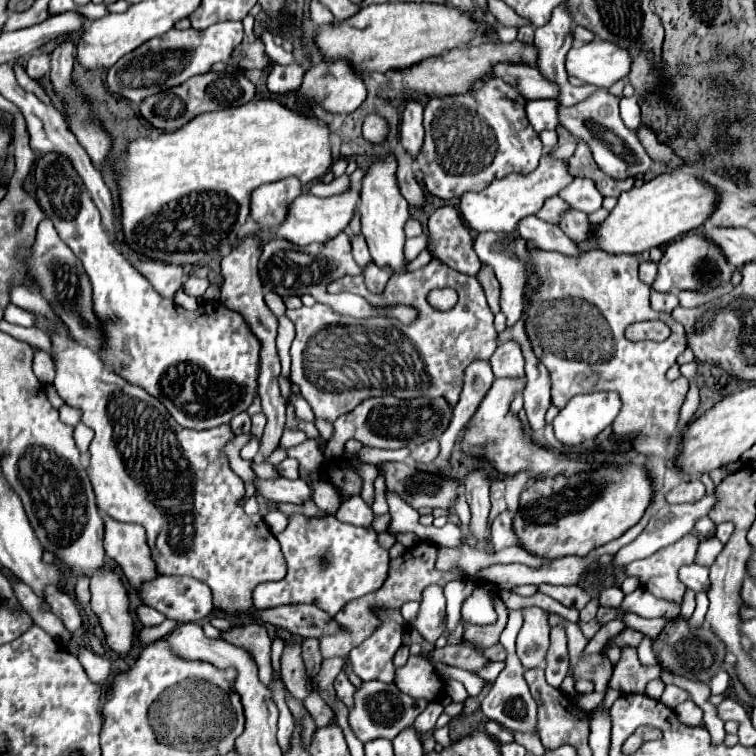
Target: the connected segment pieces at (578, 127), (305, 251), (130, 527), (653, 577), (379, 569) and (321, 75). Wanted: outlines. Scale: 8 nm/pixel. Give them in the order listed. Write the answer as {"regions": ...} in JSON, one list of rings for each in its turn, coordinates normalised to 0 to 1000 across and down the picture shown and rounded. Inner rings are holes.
{"regions":[[[[803,120],[784,123],[784,131],[774,131],[771,136],[761,142],[742,142],[742,165],[758,176],[766,187],[774,187],[784,202],[787,216],[798,229],[803,229],[811,237],[829,237],[840,231],[851,231],[861,221],[861,210],[848,189],[843,184],[843,176],[829,171],[821,152],[819,152],[819,131],[806,126]]],[[[448,308],[443,316],[425,324],[403,324],[393,327],[390,321],[380,321],[380,316],[358,316],[343,343],[343,366],[348,372],[351,385],[364,385],[366,390],[414,390],[419,398],[430,401],[430,382],[440,369],[451,369],[456,364],[475,364],[478,353],[470,348],[464,335],[464,313],[459,308]]],[[[139,681],[136,689],[139,689],[139,731],[160,750],[168,769],[176,776],[181,776],[189,769],[205,766],[208,755],[200,739],[192,700],[187,694],[144,687],[144,681]]],[[[906,708],[903,713],[869,729],[858,739],[832,745],[827,755],[829,761],[843,761],[848,766],[848,774],[856,776],[866,790],[901,798],[906,774],[901,774],[896,755],[901,747],[917,745],[922,721],[925,716],[919,708]]],[[[388,679],[377,702],[366,708],[372,729],[380,739],[380,761],[372,769],[345,771],[337,779],[337,806],[358,806],[369,800],[409,798],[419,800],[435,813],[443,813],[456,798],[483,784],[499,782],[515,753],[515,729],[499,721],[499,705],[456,705],[456,700],[438,700],[433,687]]],[[[459,78],[427,81],[403,97],[403,104],[398,110],[398,128],[393,128],[396,136],[401,136],[403,128],[414,128],[425,134],[425,139],[438,149],[467,149],[483,134],[485,118],[470,89]]]]}

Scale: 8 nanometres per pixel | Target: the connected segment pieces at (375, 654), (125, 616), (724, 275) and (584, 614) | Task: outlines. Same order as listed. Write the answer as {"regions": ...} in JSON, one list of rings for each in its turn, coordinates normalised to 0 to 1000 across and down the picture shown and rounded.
{"regions":[[[[504,806],[499,808],[499,813],[507,821],[504,829],[499,832],[499,837],[493,837],[464,861],[464,877],[475,898],[499,898],[515,903],[522,896],[522,882],[517,872],[522,861],[533,853],[530,840],[536,835],[536,821],[528,808]]],[[[144,753],[128,755],[120,763],[120,806],[131,816],[142,853],[155,864],[168,864],[179,845],[171,792],[157,763]]],[[[930,308],[906,311],[901,316],[888,319],[880,327],[877,340],[872,345],[872,364],[869,364],[869,372],[864,374],[864,382],[874,385],[874,388],[890,385],[893,390],[898,385],[940,388],[946,380],[964,374],[970,366],[970,358],[972,356],[967,353],[967,348],[959,343],[959,337],[954,337],[954,329],[948,324],[938,321],[938,316],[933,316]]],[[[784,791],[769,808],[767,820],[779,823],[788,817],[790,807],[792,804],[792,792]]]]}

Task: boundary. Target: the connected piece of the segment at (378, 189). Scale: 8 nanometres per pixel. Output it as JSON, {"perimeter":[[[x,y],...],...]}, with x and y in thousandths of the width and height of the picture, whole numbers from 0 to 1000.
{"perimeter":[[[515,205],[512,213],[496,213],[485,231],[480,234],[478,263],[475,263],[475,282],[478,282],[478,306],[485,316],[493,348],[499,353],[515,353],[520,364],[538,361],[538,343],[536,343],[536,295],[541,290],[541,271],[536,261],[528,255],[525,237],[522,237],[522,208]]]}

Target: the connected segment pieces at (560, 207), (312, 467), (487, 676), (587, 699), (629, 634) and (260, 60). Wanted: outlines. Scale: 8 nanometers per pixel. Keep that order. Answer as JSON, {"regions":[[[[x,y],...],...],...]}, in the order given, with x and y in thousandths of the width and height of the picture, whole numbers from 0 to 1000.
{"regions":[[[[726,261],[726,263],[721,266],[721,271],[716,274],[716,279],[710,282],[710,287],[718,290],[718,292],[724,292],[724,295],[739,298],[742,284],[747,284],[753,276],[755,276],[755,271],[747,269],[742,261]]],[[[406,581],[403,586],[390,589],[390,591],[380,591],[380,594],[374,594],[374,597],[380,599],[380,604],[388,604],[388,607],[393,607],[393,610],[398,612],[398,634],[401,634],[403,639],[409,639],[411,647],[414,647],[414,634],[409,634],[409,628],[411,628],[414,623],[419,623],[419,620],[425,618],[425,612],[430,610],[430,604],[427,604],[427,599],[422,597],[419,586],[417,586],[414,581]]],[[[644,877],[642,882],[636,882],[636,888],[626,888],[626,890],[642,901],[652,901],[665,888],[665,882],[668,882],[668,877]]],[[[784,914],[784,917],[769,919],[769,922],[763,925],[763,933],[766,933],[771,940],[782,940],[782,938],[787,938],[787,935],[792,933],[792,927],[795,927],[795,925],[798,925],[798,917]]],[[[827,829],[819,840],[813,840],[811,845],[806,845],[806,853],[803,856],[819,856],[819,858],[827,858],[827,856],[845,856],[845,851],[851,848],[851,840],[848,835],[843,832],[835,832],[835,829]]],[[[340,52],[337,57],[319,57],[311,70],[308,70],[308,78],[313,81],[313,86],[319,91],[353,91],[356,86],[356,75],[351,73],[348,67],[348,57],[345,52]]]]}

